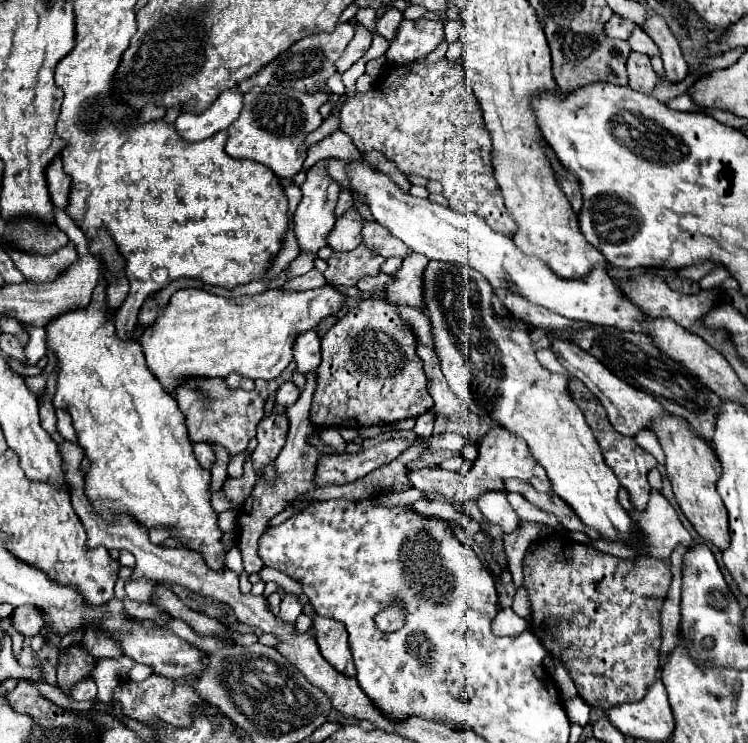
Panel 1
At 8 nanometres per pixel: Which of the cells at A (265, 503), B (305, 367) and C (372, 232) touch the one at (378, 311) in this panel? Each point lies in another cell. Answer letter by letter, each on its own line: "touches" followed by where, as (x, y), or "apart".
A: touches (311, 402)
B: touches (320, 353)
C: apart

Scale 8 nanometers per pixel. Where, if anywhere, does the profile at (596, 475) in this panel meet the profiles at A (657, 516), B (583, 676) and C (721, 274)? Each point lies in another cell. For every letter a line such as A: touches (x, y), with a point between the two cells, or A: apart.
A: touches (643, 534)
B: touches (643, 555)
C: apart

